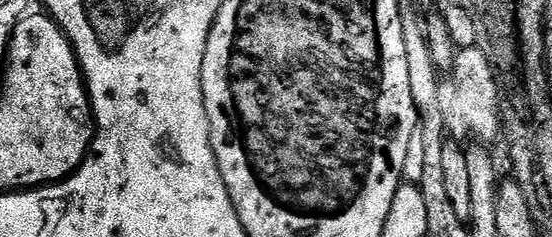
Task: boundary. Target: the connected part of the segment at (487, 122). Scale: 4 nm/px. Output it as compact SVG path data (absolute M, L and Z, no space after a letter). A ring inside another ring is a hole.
M479 47L457 51L452 62L449 80L441 79L438 90L438 108L442 114L447 135L458 142L473 140L480 144L489 144L502 132L500 124L500 85L493 70L487 65Z

